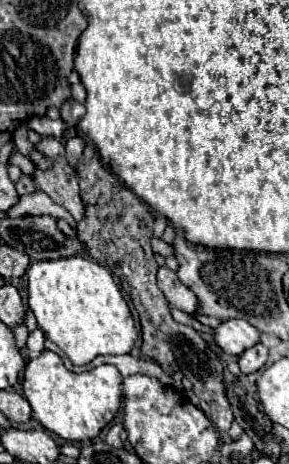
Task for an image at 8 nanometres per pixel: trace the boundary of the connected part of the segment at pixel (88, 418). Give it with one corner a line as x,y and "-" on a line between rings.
42,351
40,357
28,361
24,373
24,397
32,405
34,417
58,437
80,443
94,439
118,413
122,403
120,385
122,375
114,365
100,365
92,371
72,373
52,351

